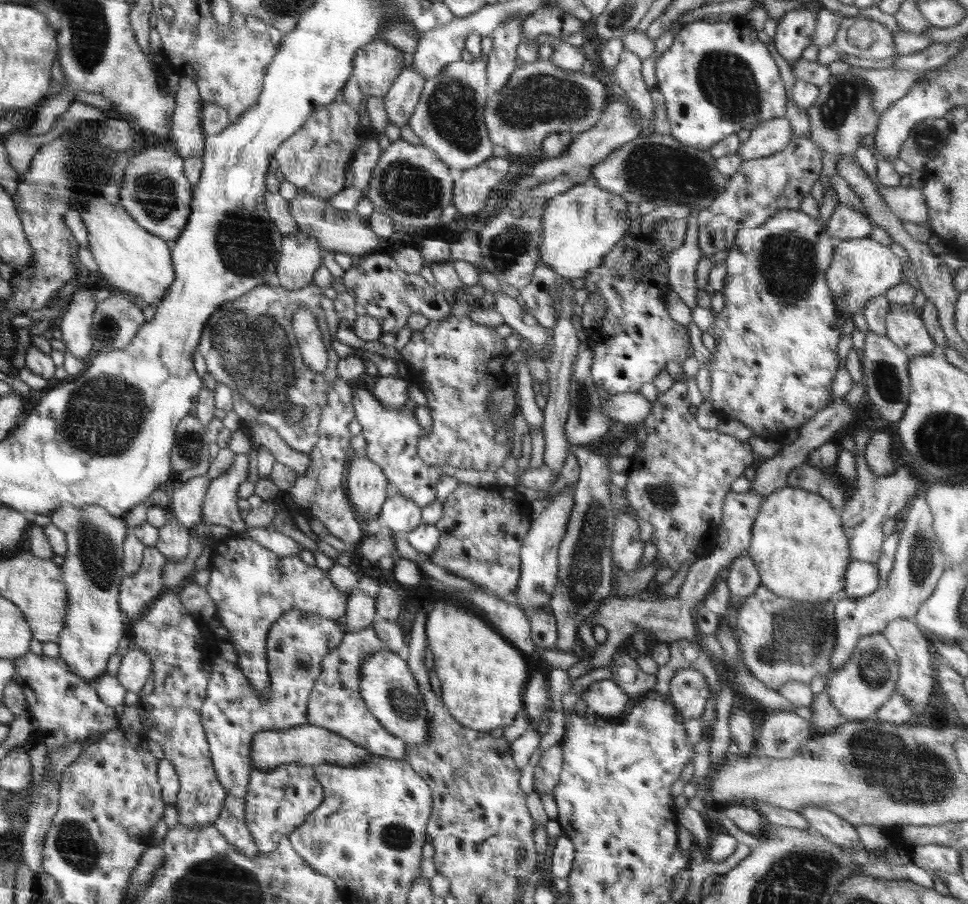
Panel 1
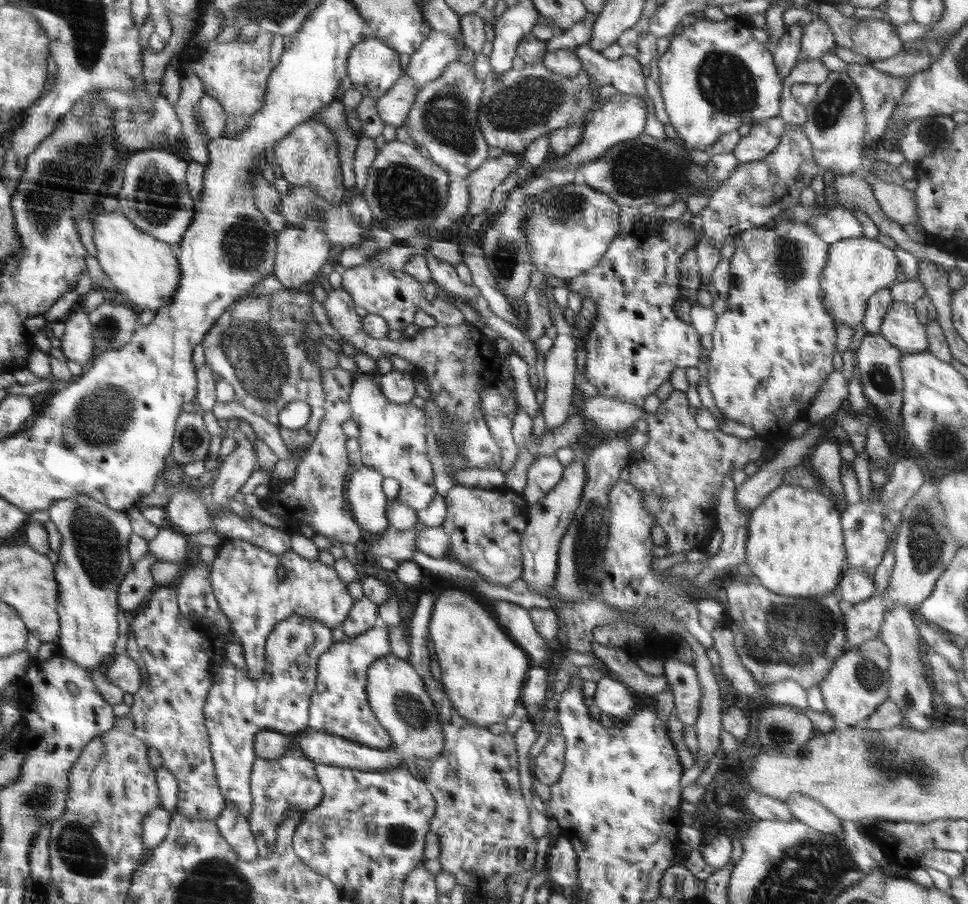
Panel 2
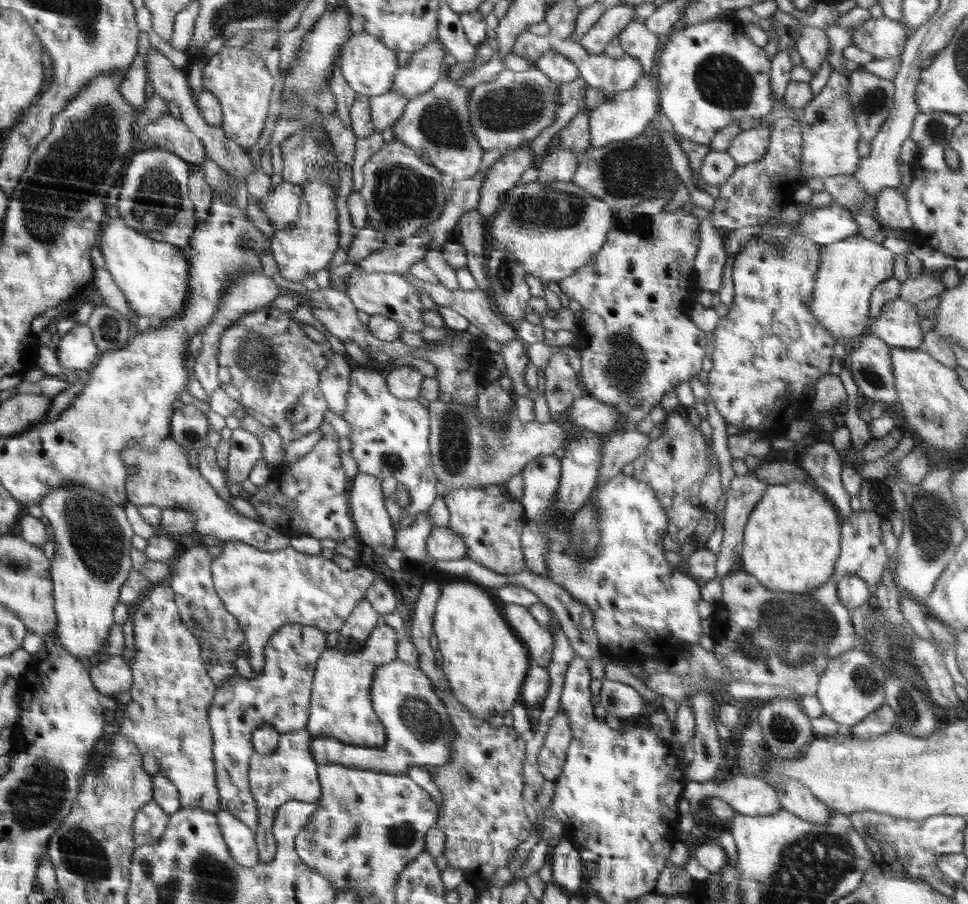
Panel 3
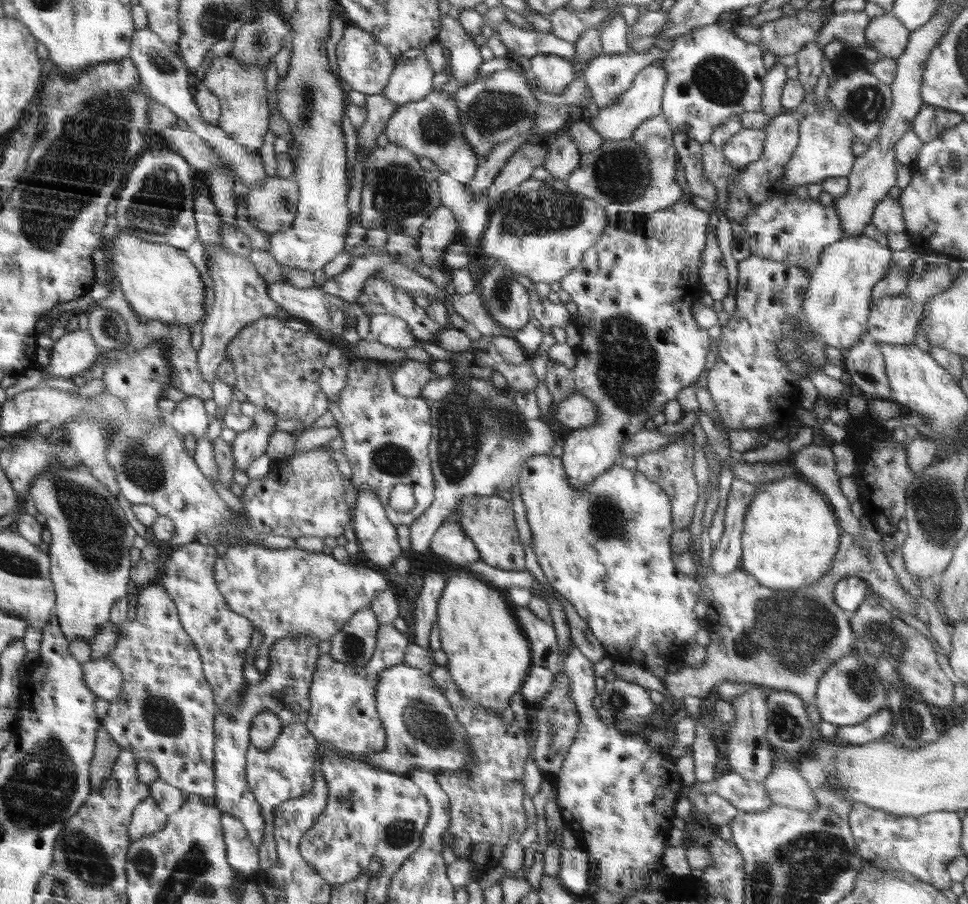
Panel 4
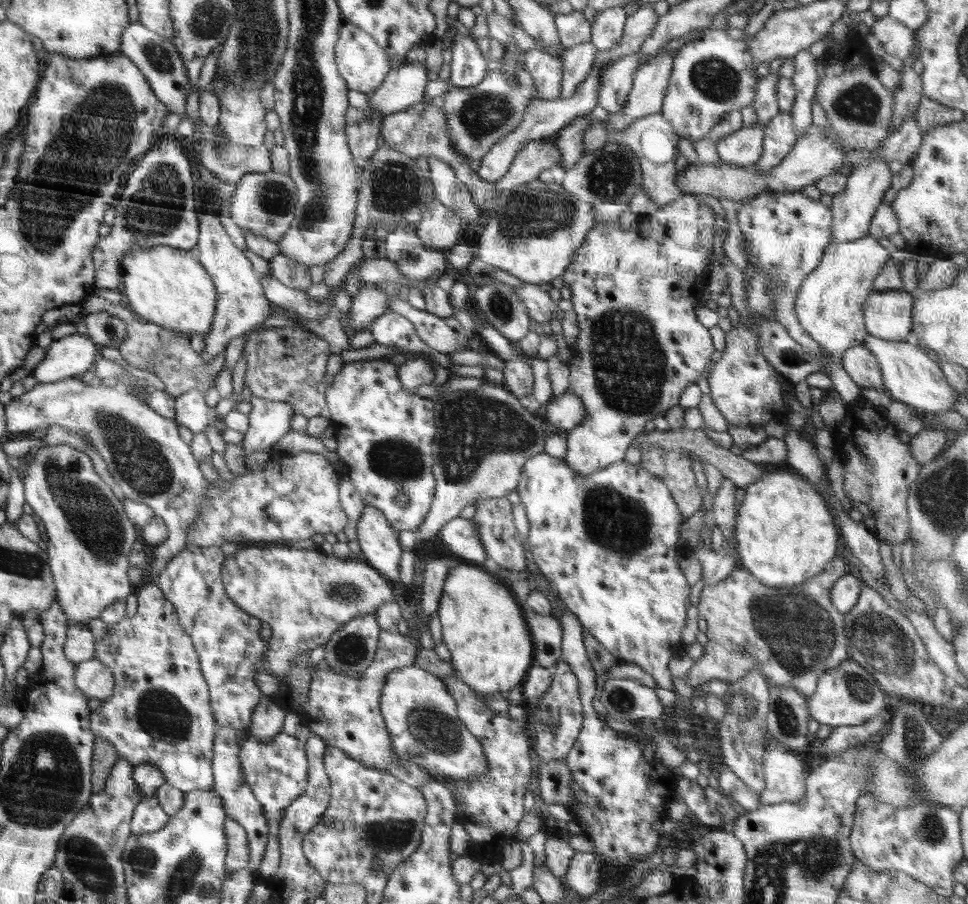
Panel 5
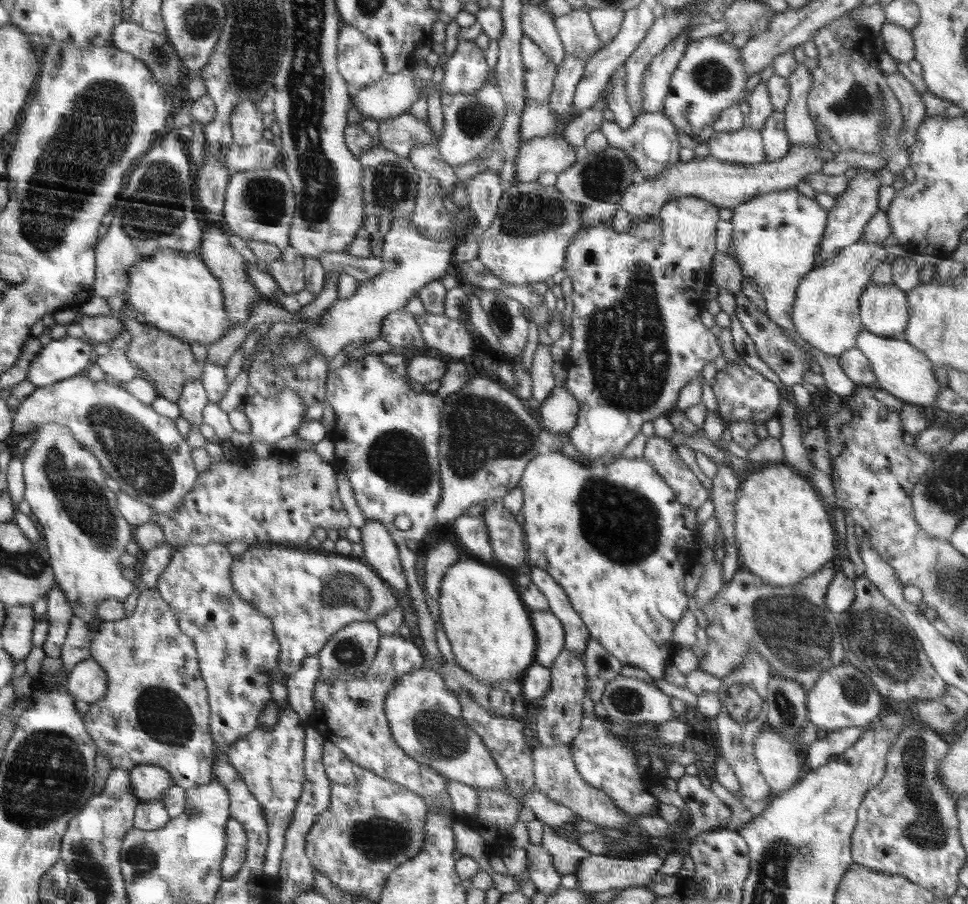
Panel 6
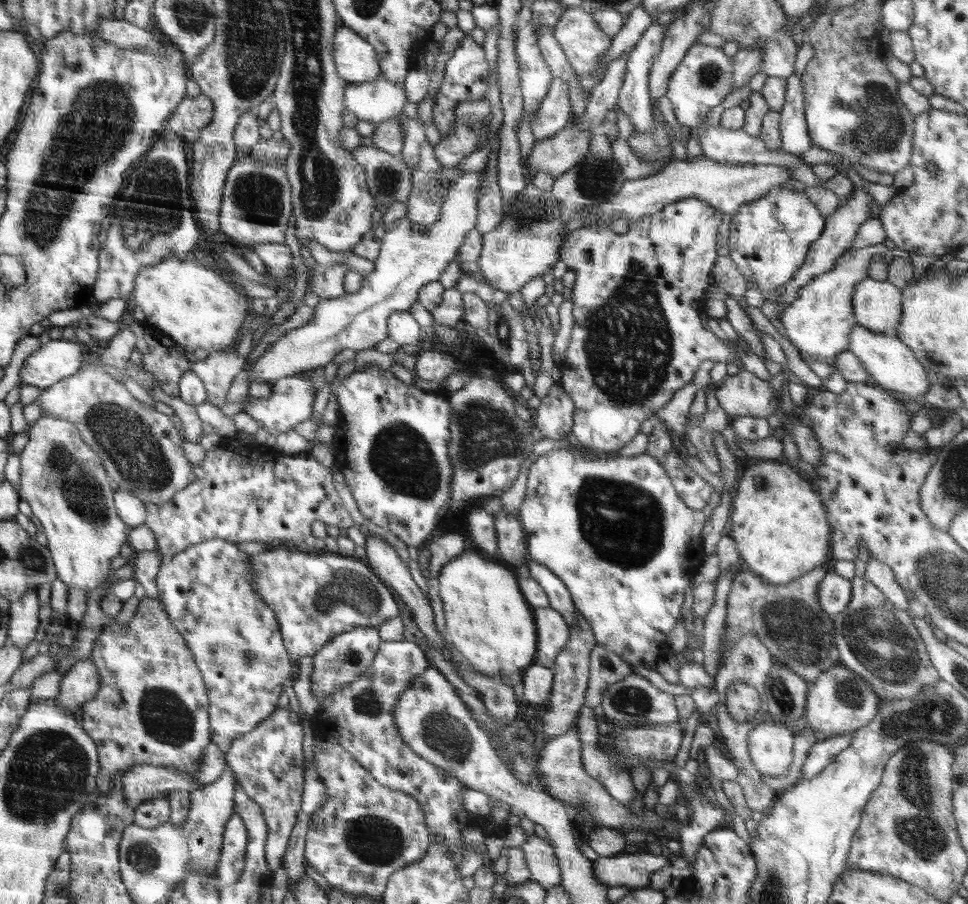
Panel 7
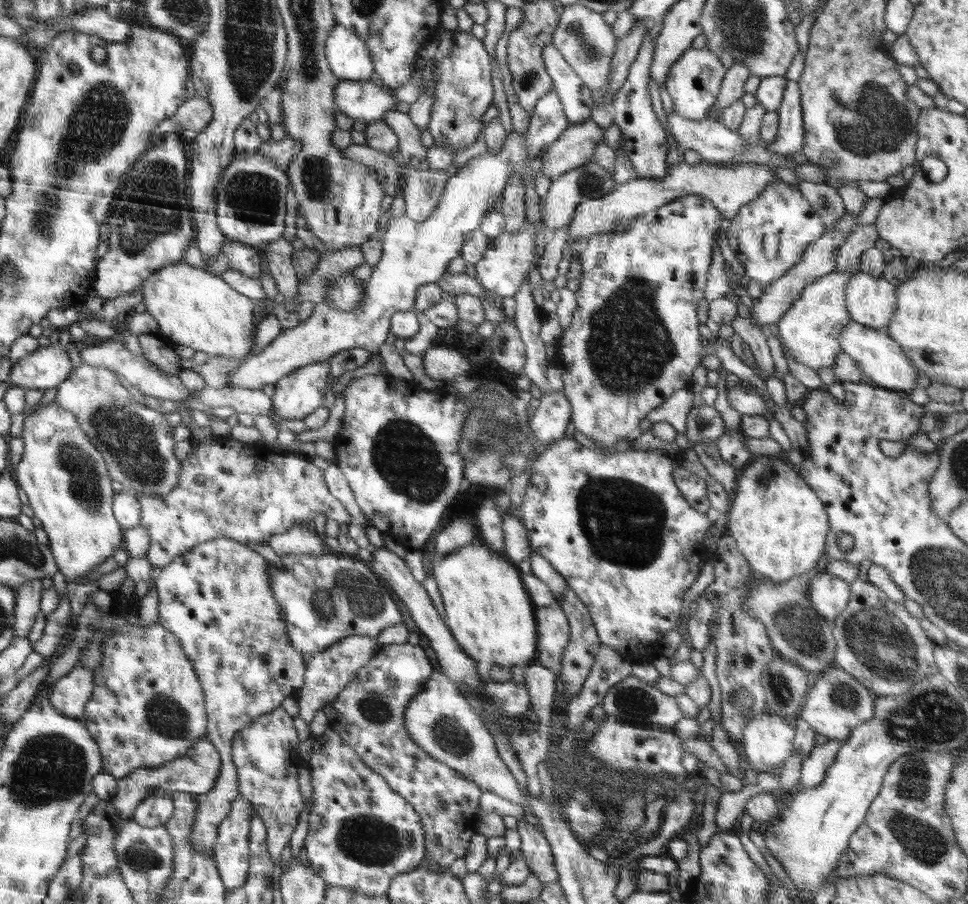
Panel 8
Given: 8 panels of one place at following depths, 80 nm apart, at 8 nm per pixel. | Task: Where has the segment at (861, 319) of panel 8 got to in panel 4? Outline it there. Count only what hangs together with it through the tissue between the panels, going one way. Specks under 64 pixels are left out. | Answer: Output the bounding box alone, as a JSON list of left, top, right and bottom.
[867,295,922,345]

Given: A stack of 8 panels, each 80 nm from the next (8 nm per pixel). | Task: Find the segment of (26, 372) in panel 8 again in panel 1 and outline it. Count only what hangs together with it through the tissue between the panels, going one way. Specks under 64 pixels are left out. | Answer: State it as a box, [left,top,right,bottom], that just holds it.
[58,286,97,358]

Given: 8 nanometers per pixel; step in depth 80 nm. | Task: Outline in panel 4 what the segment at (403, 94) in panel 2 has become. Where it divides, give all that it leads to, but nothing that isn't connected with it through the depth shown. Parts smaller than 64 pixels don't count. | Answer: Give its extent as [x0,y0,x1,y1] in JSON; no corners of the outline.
[357,93,397,152]

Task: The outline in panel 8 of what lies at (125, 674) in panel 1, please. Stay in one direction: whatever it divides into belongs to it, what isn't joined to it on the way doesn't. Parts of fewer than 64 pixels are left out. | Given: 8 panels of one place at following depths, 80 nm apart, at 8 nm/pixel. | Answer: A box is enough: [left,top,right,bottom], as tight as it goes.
[48,663,93,716]

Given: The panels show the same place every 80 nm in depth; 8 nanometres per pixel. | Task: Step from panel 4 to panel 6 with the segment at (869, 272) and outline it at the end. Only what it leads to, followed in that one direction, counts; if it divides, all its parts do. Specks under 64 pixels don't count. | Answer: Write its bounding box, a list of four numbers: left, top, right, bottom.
[790,240,887,356]

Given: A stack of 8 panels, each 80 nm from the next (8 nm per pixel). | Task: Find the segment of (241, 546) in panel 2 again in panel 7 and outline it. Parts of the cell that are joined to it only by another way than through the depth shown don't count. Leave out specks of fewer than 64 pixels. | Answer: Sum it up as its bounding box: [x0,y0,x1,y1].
[250,548,399,659]

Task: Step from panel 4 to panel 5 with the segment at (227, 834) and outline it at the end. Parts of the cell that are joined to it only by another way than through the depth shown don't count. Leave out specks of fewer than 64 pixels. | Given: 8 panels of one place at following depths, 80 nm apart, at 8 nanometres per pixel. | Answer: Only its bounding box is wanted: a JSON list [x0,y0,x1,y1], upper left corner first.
[225,820,250,874]

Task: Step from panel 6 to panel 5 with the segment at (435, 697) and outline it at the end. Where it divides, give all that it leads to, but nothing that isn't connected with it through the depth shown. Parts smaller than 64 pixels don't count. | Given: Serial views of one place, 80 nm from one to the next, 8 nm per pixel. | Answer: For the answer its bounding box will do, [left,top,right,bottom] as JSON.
[379,665,488,780]

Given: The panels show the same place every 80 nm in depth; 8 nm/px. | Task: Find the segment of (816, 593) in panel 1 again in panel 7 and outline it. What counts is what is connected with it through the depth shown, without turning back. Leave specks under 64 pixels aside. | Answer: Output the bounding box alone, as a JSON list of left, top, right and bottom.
[727,460,831,584]

